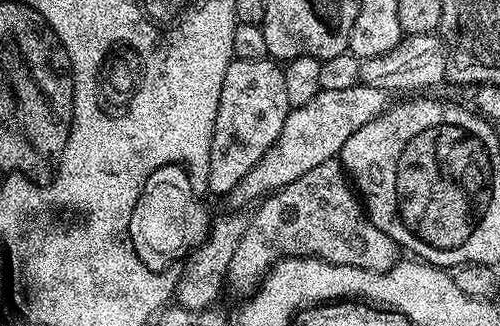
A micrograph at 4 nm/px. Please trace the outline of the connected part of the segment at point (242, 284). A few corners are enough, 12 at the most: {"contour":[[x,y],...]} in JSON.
{"contour":[[338,159],[265,196],[226,287],[254,293],[278,260],[384,272],[401,249]]}

